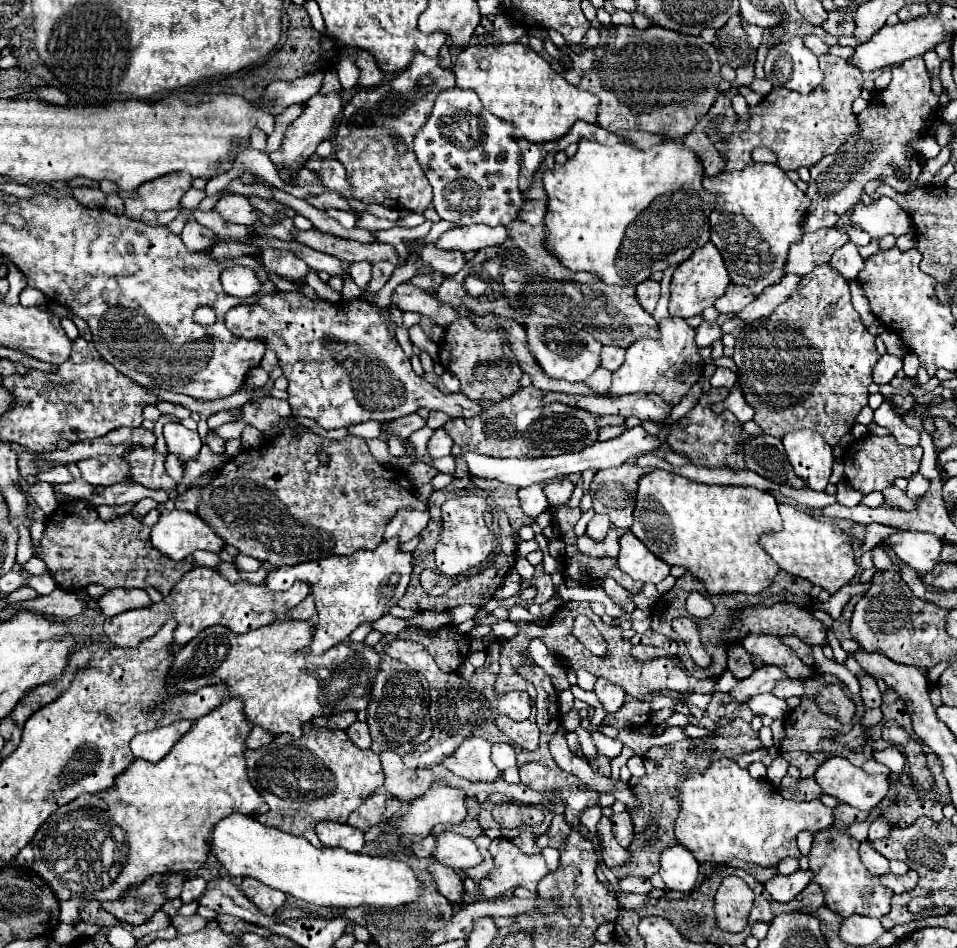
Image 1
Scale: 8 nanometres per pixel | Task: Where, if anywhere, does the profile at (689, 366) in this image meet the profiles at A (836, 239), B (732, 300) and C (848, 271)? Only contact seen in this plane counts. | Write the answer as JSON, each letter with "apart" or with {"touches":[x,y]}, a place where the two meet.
{"A":"apart","B":"apart","C":"apart"}

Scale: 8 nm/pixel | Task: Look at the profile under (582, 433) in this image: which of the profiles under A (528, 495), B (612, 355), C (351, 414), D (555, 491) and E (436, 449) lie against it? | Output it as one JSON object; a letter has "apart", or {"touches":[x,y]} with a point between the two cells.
{"A":"apart","B":"apart","C":{"touches":[460,416]},"D":"apart","E":{"touches":[448,435]}}

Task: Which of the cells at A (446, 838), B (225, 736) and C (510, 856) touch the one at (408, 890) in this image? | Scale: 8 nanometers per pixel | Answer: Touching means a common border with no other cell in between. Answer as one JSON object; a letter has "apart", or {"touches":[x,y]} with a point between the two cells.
{"A":"apart","B":{"touches":[220,820]},"C":"apart"}

